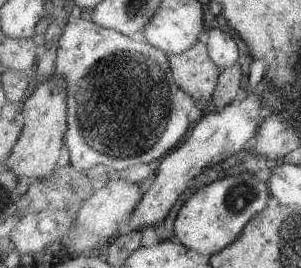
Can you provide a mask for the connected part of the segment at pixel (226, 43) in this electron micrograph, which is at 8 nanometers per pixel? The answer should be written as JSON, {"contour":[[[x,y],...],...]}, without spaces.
{"contour":[[[214,28],[206,33],[205,40],[209,46],[209,52],[214,61],[221,66],[222,70],[235,66],[240,60],[240,46],[236,38],[222,28]]]}

